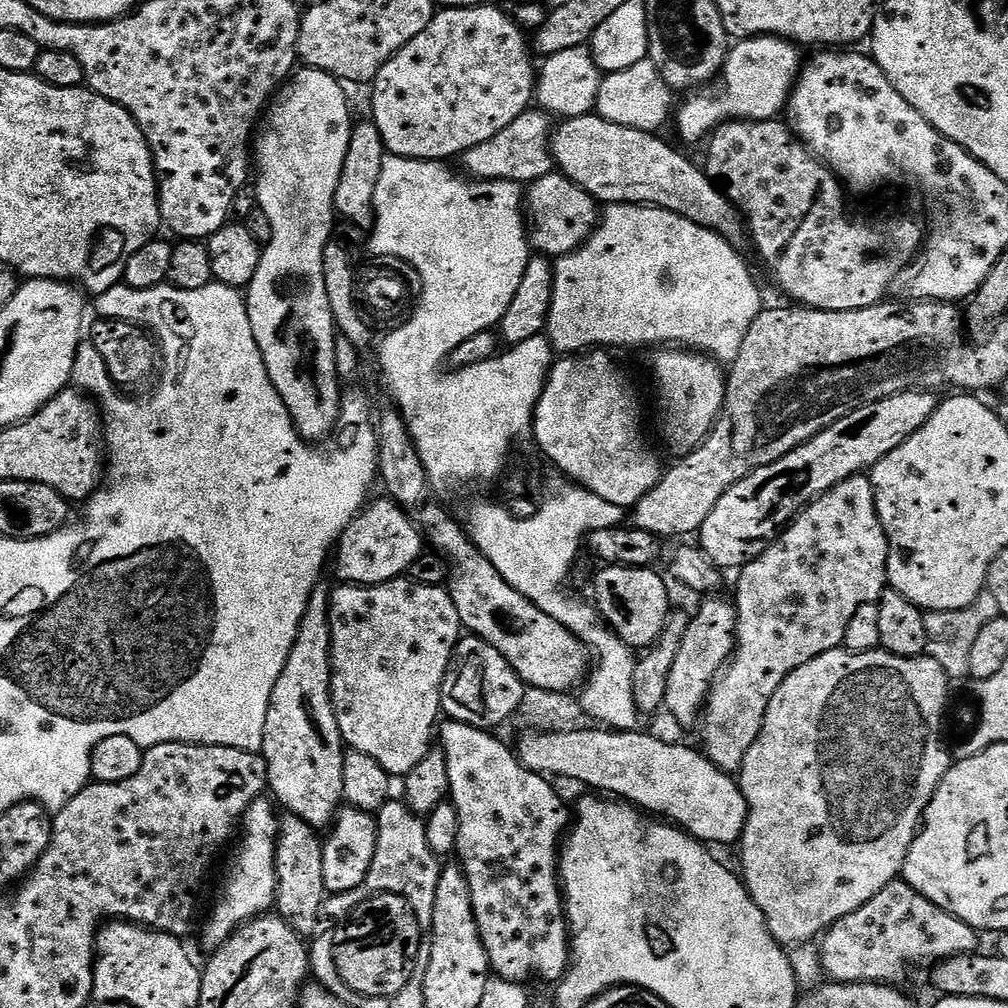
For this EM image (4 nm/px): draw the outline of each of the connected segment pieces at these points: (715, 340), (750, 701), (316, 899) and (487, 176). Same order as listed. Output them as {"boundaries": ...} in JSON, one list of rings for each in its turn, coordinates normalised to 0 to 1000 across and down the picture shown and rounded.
{"boundaries":[[[[638,202],[602,203],[598,207],[595,221],[592,222],[590,230],[583,239],[571,250],[555,255],[551,259],[550,296],[544,313],[543,336],[549,346],[556,351],[575,351],[588,343],[598,343],[603,347],[608,347],[607,345],[644,344],[643,346],[646,346],[648,343],[678,343],[680,346],[705,353],[711,359],[725,359],[728,355],[732,355],[732,347],[736,347],[736,339],[740,339],[740,327],[744,327],[748,315],[752,315],[752,312],[756,308],[754,286],[750,283],[750,278],[746,275],[741,260],[730,250],[733,249],[728,243],[723,238],[717,238],[712,231],[692,224],[660,206],[645,206]]],[[[857,470],[844,472],[815,489],[787,515],[751,556],[733,564],[732,571],[734,576],[728,590],[730,645],[702,686],[692,715],[693,741],[698,750],[703,757],[723,768],[733,767],[734,757],[756,724],[764,692],[768,692],[772,681],[776,681],[792,661],[800,661],[800,657],[834,642],[845,614],[860,599],[868,600],[882,582],[881,535],[869,509],[864,475]]],[[[289,808],[277,811],[274,827],[274,892],[273,904],[299,931],[313,930],[317,917],[317,904],[323,892],[323,875],[319,875],[321,838],[314,822]]],[[[539,109],[519,111],[514,117],[510,117],[510,121],[506,121],[506,125],[502,125],[502,129],[494,129],[494,133],[486,137],[486,141],[478,141],[478,145],[470,145],[465,151],[461,151],[458,156],[461,167],[459,170],[470,179],[508,179],[511,183],[523,185],[549,170],[546,142],[549,127],[545,112]]]]}

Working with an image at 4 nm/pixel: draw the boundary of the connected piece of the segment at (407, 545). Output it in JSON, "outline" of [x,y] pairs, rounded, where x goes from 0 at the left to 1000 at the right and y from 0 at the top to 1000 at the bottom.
{"outline":[[[370,495],[357,511],[349,515],[331,545],[333,571],[342,580],[383,579],[400,572],[405,563],[422,547],[423,537],[405,509],[392,496],[380,495]]]}

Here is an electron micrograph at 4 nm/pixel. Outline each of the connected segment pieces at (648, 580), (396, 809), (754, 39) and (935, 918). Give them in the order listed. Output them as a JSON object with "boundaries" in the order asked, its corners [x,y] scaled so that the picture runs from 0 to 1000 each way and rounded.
{"boundaries":[[[[599,562],[594,564],[587,583],[591,586],[589,602],[595,608],[595,614],[611,628],[617,638],[628,645],[642,645],[650,639],[663,616],[664,576],[646,563],[618,563],[617,562]]],[[[386,793],[377,806],[372,807],[375,843],[371,843],[371,855],[363,871],[360,884],[365,889],[382,883],[391,886],[391,891],[401,893],[403,897],[413,897],[419,917],[431,915],[431,887],[435,887],[435,871],[438,857],[427,843],[423,835],[422,814],[409,809],[400,793]]],[[[745,36],[743,40],[730,40],[718,59],[718,69],[712,82],[705,88],[706,95],[687,93],[676,107],[674,104],[669,123],[671,119],[676,137],[683,143],[690,143],[693,139],[701,140],[714,124],[724,119],[771,118],[781,108],[782,96],[796,70],[793,51],[795,49],[787,41],[775,40],[772,36]]],[[[890,871],[871,883],[859,899],[847,903],[847,907],[839,907],[839,911],[816,926],[812,937],[813,959],[822,973],[831,976],[893,978],[907,954],[925,956],[943,948],[967,945],[968,929],[969,922],[927,899],[907,879]]]]}

